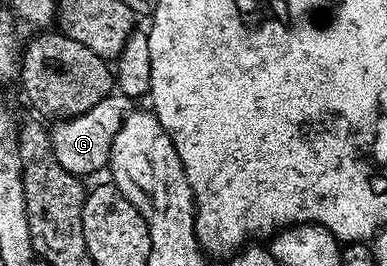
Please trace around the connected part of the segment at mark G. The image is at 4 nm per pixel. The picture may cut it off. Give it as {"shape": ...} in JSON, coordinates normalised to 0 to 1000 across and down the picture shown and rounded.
{"shape":[[[292,353],[264,368],[253,398],[233,398],[233,414],[212,429],[147,447],[137,462],[145,470],[132,470],[129,481],[140,594],[171,643],[189,647],[194,662],[209,669],[225,669],[235,647],[271,643],[279,632],[295,504],[305,504],[315,459],[344,406],[344,380],[328,361]]]}

